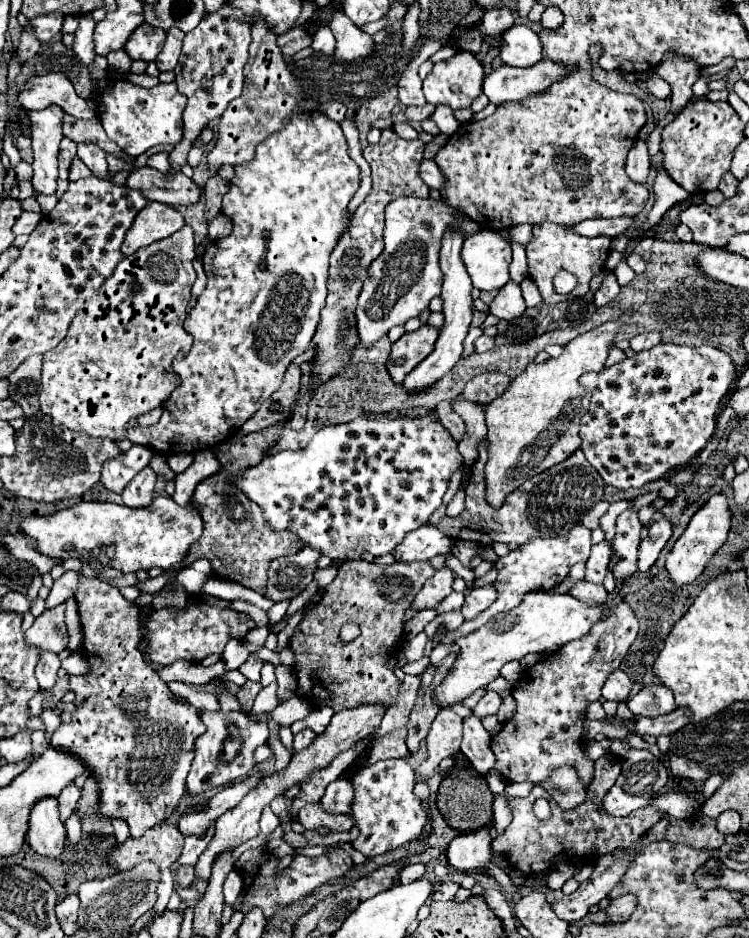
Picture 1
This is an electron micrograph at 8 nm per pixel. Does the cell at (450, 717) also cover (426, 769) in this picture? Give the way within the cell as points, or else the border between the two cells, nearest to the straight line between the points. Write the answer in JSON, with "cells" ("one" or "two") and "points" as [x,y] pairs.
{"cells":"one","points":[[447,724],[444,734]]}

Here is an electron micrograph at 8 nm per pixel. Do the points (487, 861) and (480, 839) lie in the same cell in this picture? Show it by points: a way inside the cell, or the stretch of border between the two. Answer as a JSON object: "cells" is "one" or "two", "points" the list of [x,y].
{"cells":"one","points":[[482,850]]}

